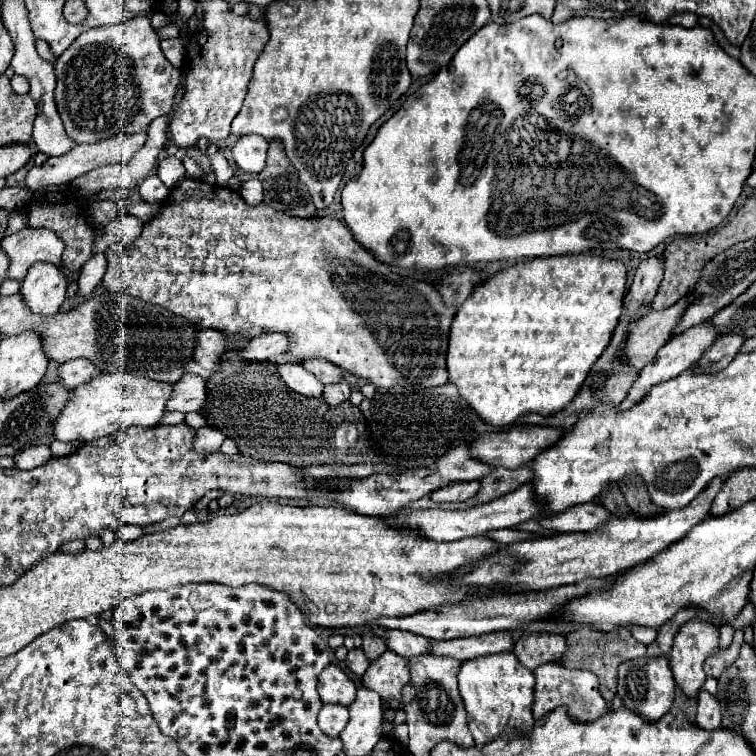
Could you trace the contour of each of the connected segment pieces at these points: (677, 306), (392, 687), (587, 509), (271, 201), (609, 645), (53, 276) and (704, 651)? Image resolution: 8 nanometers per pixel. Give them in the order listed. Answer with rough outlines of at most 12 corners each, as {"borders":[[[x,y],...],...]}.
{"borders":[[[690,295],[636,321],[624,359],[638,371],[672,337]],[[384,651],[360,685],[376,691],[392,709],[410,681],[406,659]],[[580,503],[538,519],[544,529],[560,533],[592,531],[610,511],[600,503]],[[278,139],[258,175],[264,203],[292,217],[316,207]],[[628,629],[566,635],[560,665],[590,669],[602,697],[616,695],[620,663],[644,657]],[[38,261],[20,293],[34,313],[56,313],[68,279],[60,267]],[[692,619],[674,635],[676,685],[696,697],[704,659],[718,649],[718,627]]]}

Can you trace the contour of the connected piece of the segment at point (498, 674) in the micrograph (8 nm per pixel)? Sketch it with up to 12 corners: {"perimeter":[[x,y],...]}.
{"perimeter":[[512,651],[462,663],[474,743],[530,729],[534,675]]}

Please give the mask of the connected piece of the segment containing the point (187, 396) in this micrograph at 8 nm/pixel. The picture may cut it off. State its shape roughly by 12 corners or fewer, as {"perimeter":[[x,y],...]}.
{"perimeter":[[184,375],[174,383],[170,411],[202,411],[206,379]]}

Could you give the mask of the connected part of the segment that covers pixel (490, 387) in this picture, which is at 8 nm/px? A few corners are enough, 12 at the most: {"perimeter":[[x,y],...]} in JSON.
{"perimeter":[[538,257],[454,315],[448,381],[494,427],[558,413],[608,347],[624,265]]}

